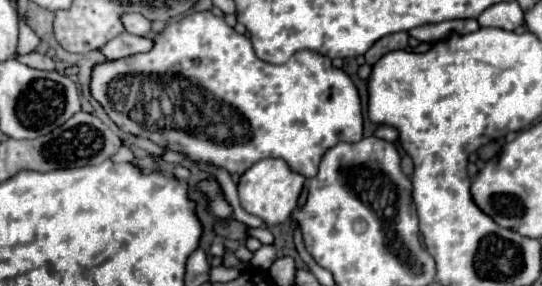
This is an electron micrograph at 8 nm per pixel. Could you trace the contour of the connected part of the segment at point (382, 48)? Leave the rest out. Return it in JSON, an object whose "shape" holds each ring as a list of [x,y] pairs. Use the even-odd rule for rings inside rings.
{"shape":[[[405,31],[385,35],[377,43],[373,43],[373,47],[365,53],[365,61],[369,65],[373,65],[379,61],[379,57],[383,57],[385,53],[389,53],[393,49],[407,49],[407,41],[409,41],[409,33],[405,33]]]}

